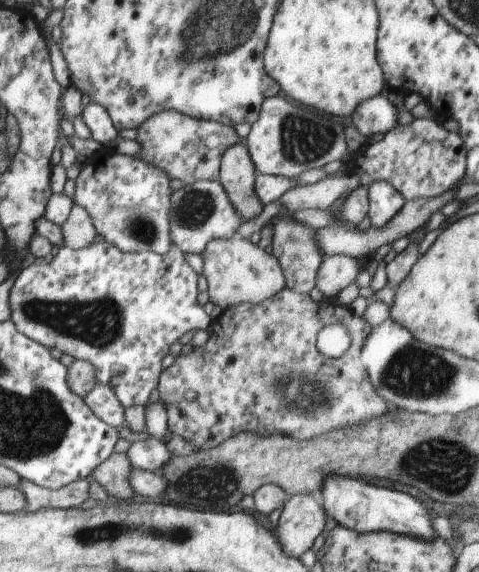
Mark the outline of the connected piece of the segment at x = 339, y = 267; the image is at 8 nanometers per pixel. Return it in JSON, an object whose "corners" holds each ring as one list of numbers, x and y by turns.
{"corners":[[349,255,326,256,316,277,316,287,324,299,335,297,351,287,351,283,361,271,357,262,358,260]]}

